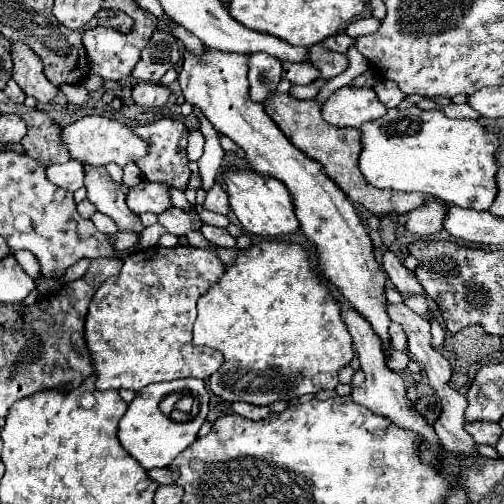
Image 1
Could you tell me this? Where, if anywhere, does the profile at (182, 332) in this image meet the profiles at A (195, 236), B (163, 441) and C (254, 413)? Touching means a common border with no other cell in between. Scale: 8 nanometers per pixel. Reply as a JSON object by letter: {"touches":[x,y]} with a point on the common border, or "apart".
{"A":{"touches":[198,246]},"B":{"touches":[170,380]},"C":"apart"}

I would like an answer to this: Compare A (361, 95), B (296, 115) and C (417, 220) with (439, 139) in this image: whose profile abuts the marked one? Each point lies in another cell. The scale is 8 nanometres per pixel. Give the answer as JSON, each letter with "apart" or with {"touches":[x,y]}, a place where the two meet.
{"A":{"touches":[373,119]},"B":{"touches":[375,185]},"C":{"touches":[441,201]}}

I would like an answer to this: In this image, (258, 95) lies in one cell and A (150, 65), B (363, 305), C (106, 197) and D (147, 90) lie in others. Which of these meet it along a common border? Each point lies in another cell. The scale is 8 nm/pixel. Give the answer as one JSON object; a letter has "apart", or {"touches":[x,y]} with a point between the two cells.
{"A":"apart","B":{"touches":[249,83]},"C":"apart","D":"apart"}

